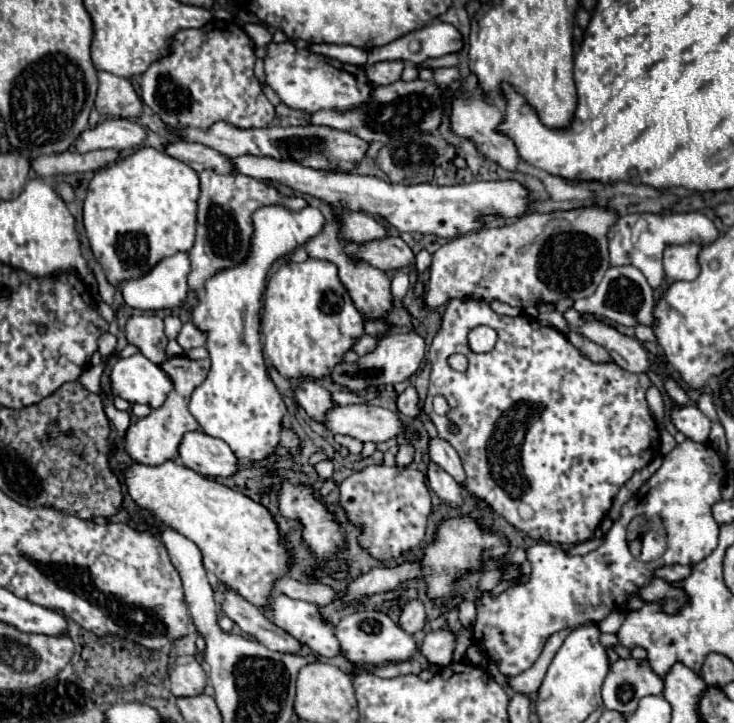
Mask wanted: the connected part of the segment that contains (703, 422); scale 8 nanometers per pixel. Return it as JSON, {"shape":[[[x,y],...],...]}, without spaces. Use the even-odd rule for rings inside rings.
{"shape":[[[697,407],[673,409],[671,415],[673,415],[673,423],[675,423],[677,431],[685,433],[687,439],[693,439],[697,443],[707,443],[711,423]]]}

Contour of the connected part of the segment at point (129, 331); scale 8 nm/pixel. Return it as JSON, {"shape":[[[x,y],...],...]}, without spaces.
{"shape":[[[151,313],[133,315],[125,325],[125,337],[127,343],[135,345],[149,361],[161,365],[167,359],[165,357],[167,337],[163,331],[163,321],[157,315]]]}

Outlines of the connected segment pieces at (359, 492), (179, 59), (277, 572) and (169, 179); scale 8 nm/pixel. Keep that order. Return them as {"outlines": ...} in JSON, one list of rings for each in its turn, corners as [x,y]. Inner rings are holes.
{"outlines":[[[[367,465],[339,483],[339,505],[345,519],[359,529],[359,545],[377,561],[391,563],[421,545],[431,513],[431,495],[427,477],[419,469]]],[[[213,19],[201,29],[183,29],[173,37],[171,55],[153,63],[141,75],[141,97],[161,117],[161,121],[173,131],[185,127],[209,129],[217,121],[225,121],[239,129],[267,127],[275,119],[275,107],[267,101],[257,77],[253,75],[255,45],[249,35],[237,23]]],[[[175,461],[157,467],[135,463],[125,471],[125,483],[141,509],[147,509],[155,519],[201,549],[203,565],[217,581],[255,607],[265,609],[273,603],[273,585],[285,575],[291,557],[267,507]]],[[[143,147],[123,161],[99,169],[87,189],[83,225],[107,281],[119,287],[123,281],[147,275],[161,259],[179,251],[187,253],[195,243],[197,199],[197,173],[183,161],[151,147]],[[125,235],[135,235],[137,245],[117,245]]]]}

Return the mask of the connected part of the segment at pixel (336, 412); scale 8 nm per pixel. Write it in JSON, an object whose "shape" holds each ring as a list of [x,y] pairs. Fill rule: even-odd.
{"shape":[[[367,403],[331,409],[327,413],[327,429],[331,433],[351,435],[361,443],[383,443],[393,437],[415,441],[421,437],[409,423],[403,423],[397,413]]]}

